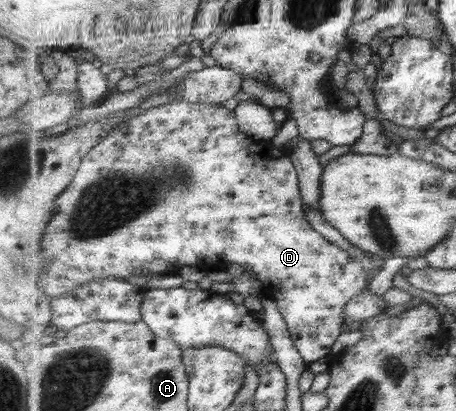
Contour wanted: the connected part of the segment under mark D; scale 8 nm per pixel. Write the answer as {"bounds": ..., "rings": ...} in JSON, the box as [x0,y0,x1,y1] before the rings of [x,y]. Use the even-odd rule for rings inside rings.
{"bounds":[30,102,369,364],"rings":[[[172,102],[165,103],[164,105],[159,105],[157,107],[152,107],[150,109],[145,110],[141,115],[137,115],[136,117],[130,118],[127,122],[123,122],[123,124],[119,124],[115,130],[113,130],[112,134],[109,137],[106,137],[97,147],[94,147],[89,155],[82,161],[80,170],[77,172],[77,175],[74,177],[73,183],[69,185],[69,188],[59,196],[57,200],[57,214],[53,216],[53,222],[49,224],[49,228],[45,230],[45,235],[43,235],[43,242],[41,242],[41,250],[43,250],[43,264],[41,264],[41,276],[37,278],[37,276],[30,276],[30,280],[40,281],[40,286],[47,292],[49,297],[57,298],[65,295],[65,293],[69,293],[71,291],[75,291],[75,289],[88,284],[89,282],[97,282],[99,280],[104,280],[105,278],[114,278],[126,280],[129,275],[134,274],[142,274],[145,277],[155,277],[155,276],[171,276],[171,275],[179,275],[179,270],[183,268],[183,266],[191,266],[197,267],[199,270],[207,272],[209,270],[221,270],[221,268],[225,268],[225,264],[239,264],[244,268],[244,271],[253,272],[259,280],[264,285],[264,291],[266,296],[274,296],[275,300],[277,300],[279,310],[282,312],[284,319],[288,322],[287,326],[293,335],[293,341],[295,341],[295,345],[303,355],[303,360],[307,362],[307,364],[311,364],[313,361],[322,360],[323,356],[327,356],[330,354],[331,346],[339,340],[339,336],[341,336],[341,332],[343,331],[343,324],[345,324],[345,306],[355,298],[355,296],[361,294],[363,290],[367,289],[369,278],[367,278],[367,273],[364,270],[363,262],[359,260],[359,258],[353,258],[350,256],[350,252],[347,250],[343,250],[343,248],[339,248],[339,246],[335,245],[328,238],[325,238],[323,234],[317,232],[316,229],[313,228],[313,225],[309,223],[308,216],[306,216],[306,205],[304,204],[304,198],[302,197],[301,187],[300,187],[300,174],[296,169],[296,164],[294,164],[293,158],[291,154],[286,153],[282,148],[272,146],[272,143],[267,140],[257,141],[252,137],[249,137],[247,134],[240,132],[240,128],[238,125],[238,120],[235,114],[235,111],[228,110],[223,107],[223,105],[217,104],[195,104],[195,102]]]}

